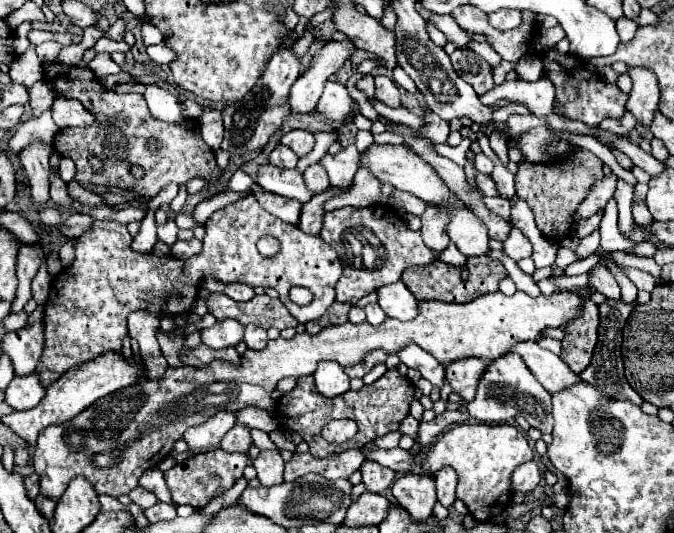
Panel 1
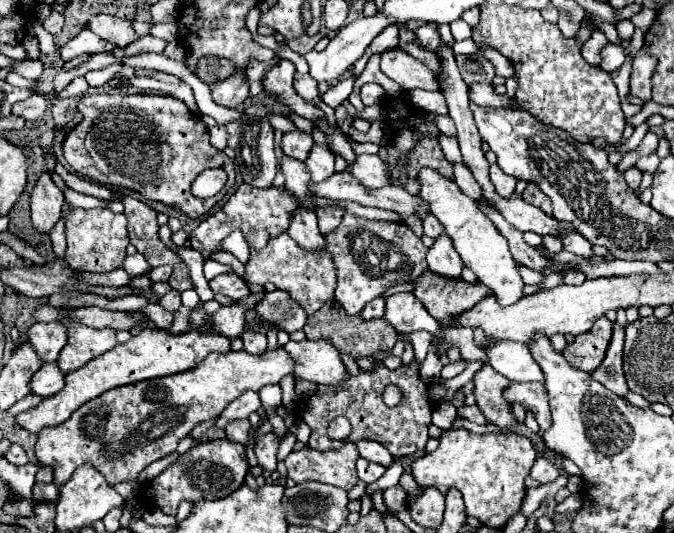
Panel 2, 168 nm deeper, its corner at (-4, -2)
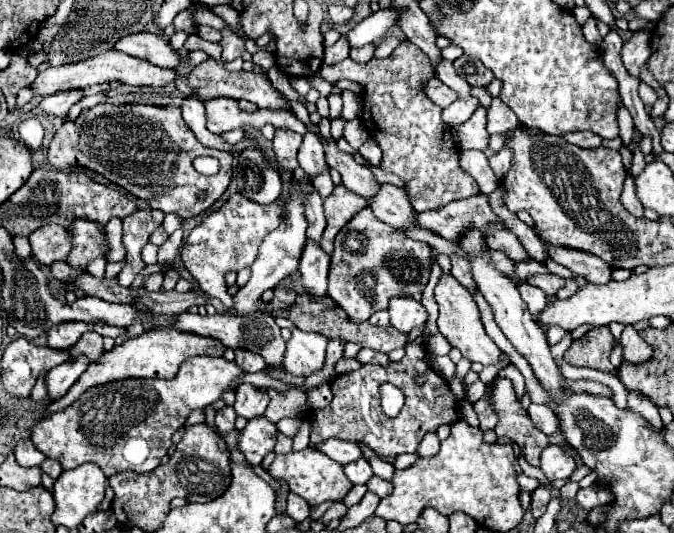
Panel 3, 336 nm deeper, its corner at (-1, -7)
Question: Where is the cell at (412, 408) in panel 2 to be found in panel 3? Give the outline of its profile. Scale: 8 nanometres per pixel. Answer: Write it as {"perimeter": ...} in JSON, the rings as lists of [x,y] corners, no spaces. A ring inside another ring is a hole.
{"perimeter":[[[422,337],[410,341],[406,345],[406,355],[400,361],[390,361],[388,367],[380,365],[362,365],[358,371],[350,371],[344,375],[338,375],[330,383],[334,391],[334,399],[328,407],[312,411],[312,435],[310,435],[310,445],[318,445],[324,439],[346,439],[346,441],[356,441],[372,451],[376,451],[380,457],[396,457],[402,453],[414,453],[426,433],[436,431],[440,425],[452,425],[460,419],[460,413],[456,413],[458,399],[452,393],[450,385],[446,379],[436,375],[426,359],[426,349],[422,345]],[[416,373],[426,375],[426,385],[416,385],[412,377]],[[382,383],[392,383],[396,385],[404,397],[406,403],[402,411],[390,419],[382,407],[380,407],[380,385]]]}

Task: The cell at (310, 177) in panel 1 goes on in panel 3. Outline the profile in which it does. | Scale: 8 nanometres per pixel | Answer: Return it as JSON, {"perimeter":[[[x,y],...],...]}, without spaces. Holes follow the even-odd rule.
{"perimeter":[[[310,131],[304,135],[304,141],[298,149],[298,163],[300,163],[300,167],[306,169],[306,173],[310,177],[320,173],[322,169],[328,169],[326,159],[324,159],[324,147],[322,147],[322,141],[318,135],[314,135]]]}

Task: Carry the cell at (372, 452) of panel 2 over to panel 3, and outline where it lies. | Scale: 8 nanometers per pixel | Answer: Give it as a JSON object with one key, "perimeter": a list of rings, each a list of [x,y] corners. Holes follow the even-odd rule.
{"perimeter":[[[328,439],[328,441],[322,441],[320,445],[316,445],[316,449],[322,451],[324,455],[328,455],[330,459],[334,459],[334,461],[340,463],[340,465],[346,465],[346,463],[358,461],[358,459],[362,457],[360,445],[358,445],[358,443],[352,443],[352,441]]]}

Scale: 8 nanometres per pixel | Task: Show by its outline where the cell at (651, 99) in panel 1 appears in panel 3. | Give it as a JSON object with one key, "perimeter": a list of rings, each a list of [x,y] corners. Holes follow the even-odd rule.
{"perimeter":[[[634,31],[622,45],[622,63],[630,75],[640,75],[642,65],[650,59],[650,33]]]}

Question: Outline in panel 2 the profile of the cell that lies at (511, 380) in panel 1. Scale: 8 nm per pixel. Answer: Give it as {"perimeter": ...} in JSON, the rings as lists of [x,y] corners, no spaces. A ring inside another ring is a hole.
{"perimeter":[[[511,382],[505,390],[503,396],[507,398],[507,404],[521,404],[527,412],[531,412],[541,428],[545,432],[551,426],[551,410],[549,410],[549,400],[545,386],[539,382],[527,382],[527,384],[515,384]]]}

